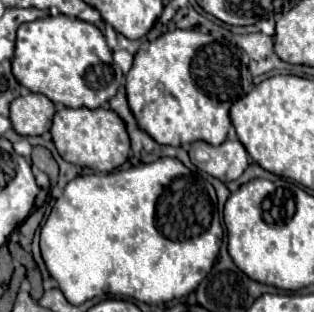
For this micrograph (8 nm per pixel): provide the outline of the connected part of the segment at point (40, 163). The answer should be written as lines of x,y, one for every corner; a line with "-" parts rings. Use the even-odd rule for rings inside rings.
34,147
32,163
50,177
50,185
54,187
56,181
58,181
58,163
54,161
52,153
48,149
44,149
44,147

